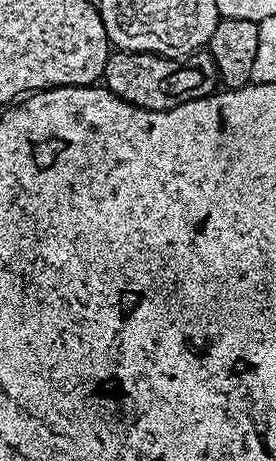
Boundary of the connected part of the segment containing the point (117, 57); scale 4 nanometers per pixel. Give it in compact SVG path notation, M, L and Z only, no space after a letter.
M114 49L104 65L101 82L107 91L111 91L125 103L131 103L133 107L142 107L145 111L167 111L192 98L190 71L182 66L186 65L162 55Z

